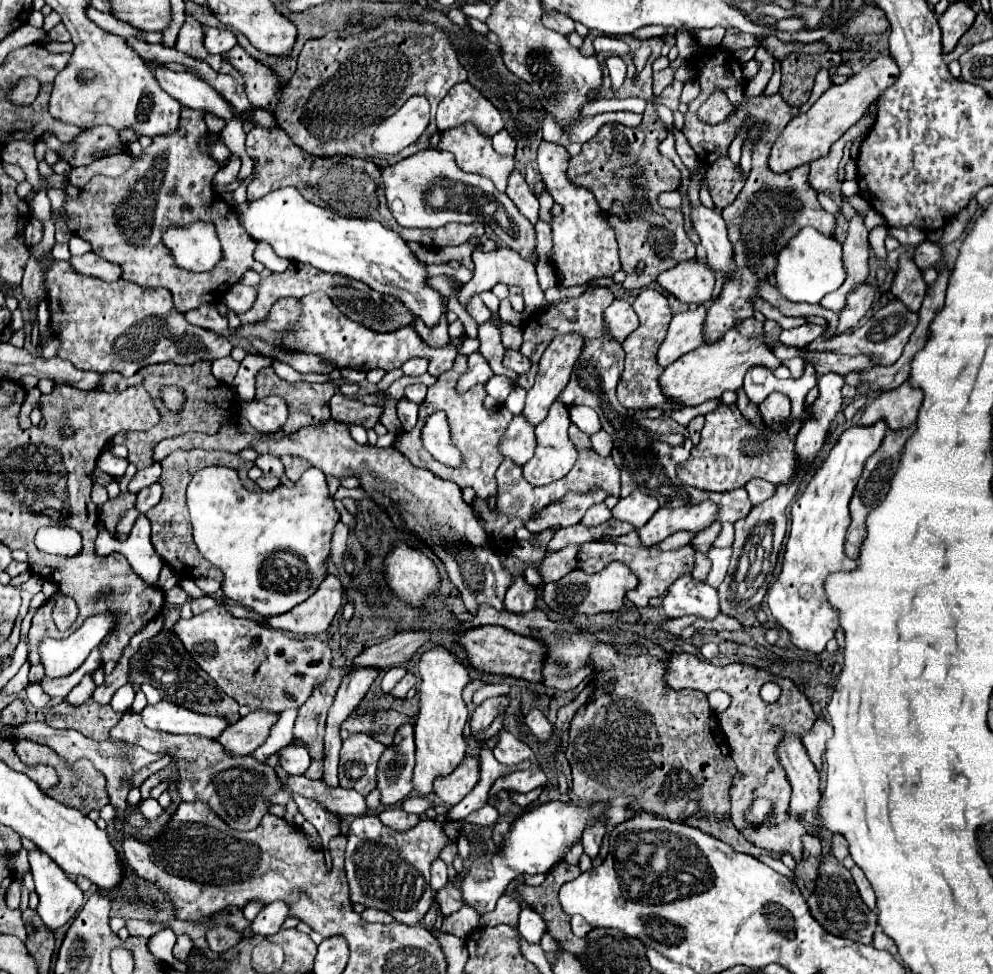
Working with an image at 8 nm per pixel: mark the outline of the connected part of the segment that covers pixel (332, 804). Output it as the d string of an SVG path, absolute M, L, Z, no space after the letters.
M290 776L288 778L288 788L292 792L300 792L306 798L316 800L322 808L334 814L344 814L344 816L366 816L370 814L366 798L354 790L344 790L344 788L328 788L322 780L312 780L306 776Z

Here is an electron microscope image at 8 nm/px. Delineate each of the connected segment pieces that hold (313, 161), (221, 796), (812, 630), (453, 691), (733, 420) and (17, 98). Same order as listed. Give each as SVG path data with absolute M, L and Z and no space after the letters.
M254 128L248 132L246 138L246 150L252 154L252 158L258 160L258 176L252 184L248 184L248 200L258 200L266 196L272 190L284 188L284 186L296 186L302 196L322 208L330 208L338 212L340 216L348 218L370 218L380 222L382 226L398 232L404 240L426 240L430 238L434 246L456 246L464 244L470 236L482 236L484 224L450 224L442 230L408 230L402 228L390 214L384 198L384 184L378 172L378 166L370 160L358 160L352 156L330 156L330 158L316 158L308 152L302 152L288 136L282 132L282 128L276 130L262 130Z
M126 712L122 716L122 720L112 728L110 740L122 740L126 744L138 744L150 752L170 754L178 762L176 784L182 800L204 800L234 830L254 830L260 824L260 818L268 814L272 806L268 798L282 790L276 770L266 762L260 762L250 754L230 756L230 752L226 752L222 744L202 736L176 736L168 732L150 730L134 712Z
M882 420L870 428L856 424L844 430L836 446L828 452L820 468L810 478L802 496L792 504L788 548L784 552L782 572L768 592L768 608L776 622L790 632L792 642L802 650L822 652L826 642L834 638L834 632L840 626L838 612L834 612L826 600L824 582L830 574L858 568L858 562L850 560L844 550L846 528L850 526L848 504L858 484L858 476L862 476L866 460L878 450L886 430L888 428L882 424Z
M438 644L424 652L418 662L420 672L420 712L416 718L416 766L414 766L414 790L420 794L432 792L432 780L436 776L450 774L466 756L466 740L462 730L468 722L468 708L462 700L464 688L470 684L466 662L456 658L446 646Z
M732 404L720 406L718 410L706 414L702 440L692 448L690 458L676 468L676 474L686 486L710 492L726 492L742 488L752 478L764 478L772 484L786 484L794 476L794 464L794 440L786 432L772 434L768 428L756 430L738 412L736 404Z
M24 78L24 80L20 80L20 82L14 86L14 90L12 90L12 94L10 94L10 100L12 100L14 104L32 104L34 98L38 96L38 90L40 90L38 80L34 80L34 78Z

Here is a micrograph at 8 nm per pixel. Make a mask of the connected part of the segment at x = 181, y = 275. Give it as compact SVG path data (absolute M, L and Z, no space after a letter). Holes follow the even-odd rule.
M182 108L178 132L172 136L156 136L152 146L146 148L140 158L136 158L128 148L124 150L118 132L108 126L84 130L74 140L77 147L58 150L58 156L72 167L87 165L101 155L117 154L107 152L128 152L134 158L132 168L124 176L96 176L82 188L78 200L70 200L66 196L62 218L72 234L78 234L92 244L94 254L120 264L124 280L132 280L140 286L168 288L180 312L188 312L206 302L216 302L248 268L258 272L264 270L253 257L257 242L246 236L244 228L236 220L234 208L230 208L212 188L212 178L220 168L198 148L198 140L208 132L202 116L202 110ZM196 220L212 222L222 244L222 260L204 274L178 268L174 264L174 256L170 256L168 248L162 244L162 232L166 232L166 228L174 224L186 226Z

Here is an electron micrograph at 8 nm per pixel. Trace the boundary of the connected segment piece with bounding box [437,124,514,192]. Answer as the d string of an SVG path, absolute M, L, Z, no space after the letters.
M472 124L442 132L441 143L437 148L452 152L460 170L486 176L500 192L506 190L506 180L510 172L514 172L514 158L498 156L490 138L482 136Z

